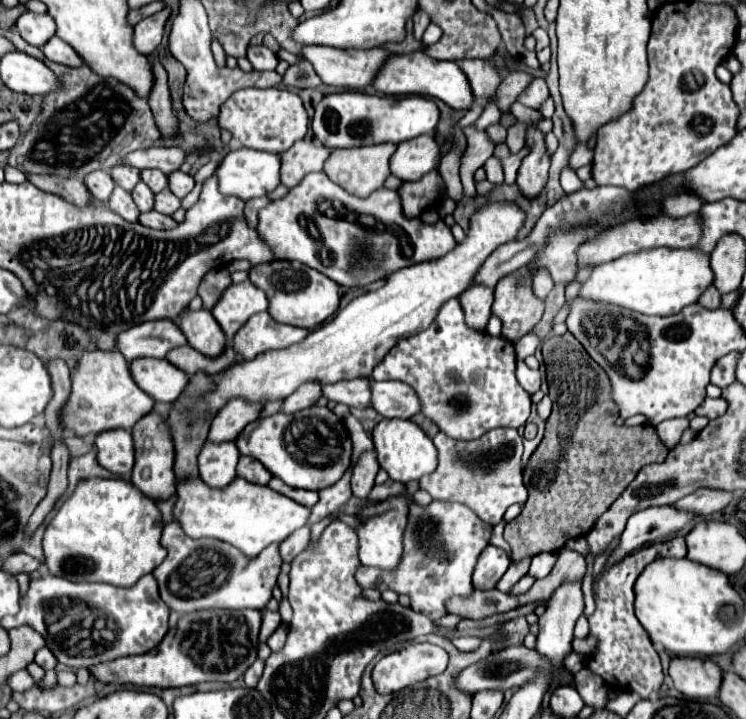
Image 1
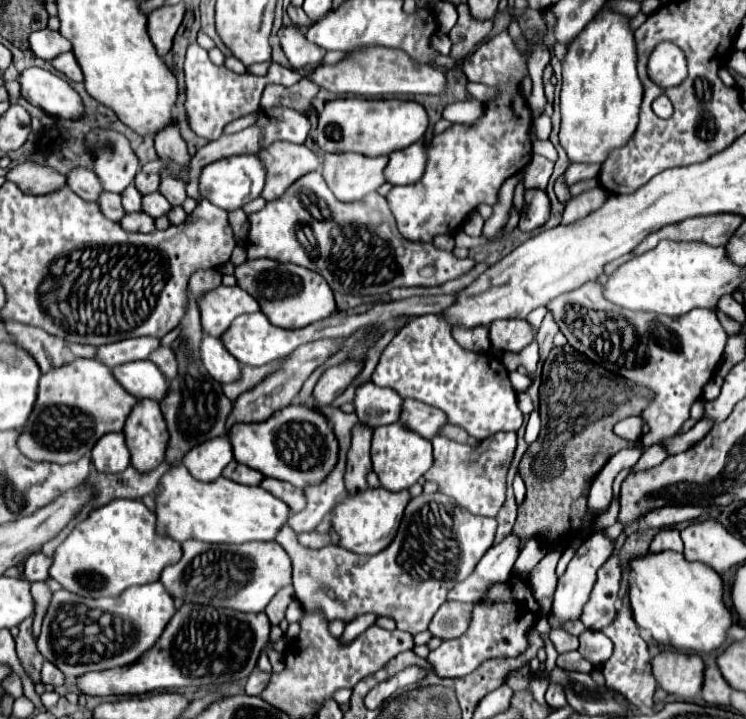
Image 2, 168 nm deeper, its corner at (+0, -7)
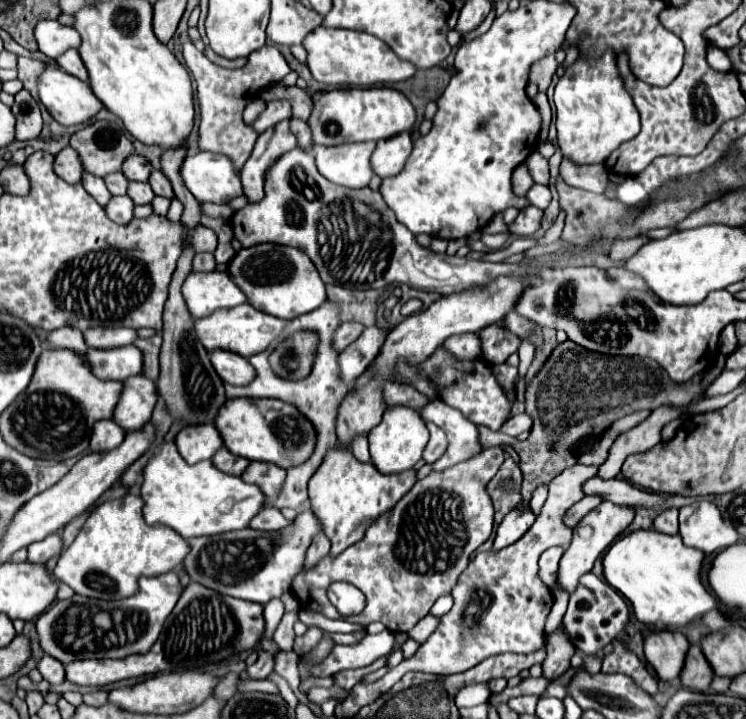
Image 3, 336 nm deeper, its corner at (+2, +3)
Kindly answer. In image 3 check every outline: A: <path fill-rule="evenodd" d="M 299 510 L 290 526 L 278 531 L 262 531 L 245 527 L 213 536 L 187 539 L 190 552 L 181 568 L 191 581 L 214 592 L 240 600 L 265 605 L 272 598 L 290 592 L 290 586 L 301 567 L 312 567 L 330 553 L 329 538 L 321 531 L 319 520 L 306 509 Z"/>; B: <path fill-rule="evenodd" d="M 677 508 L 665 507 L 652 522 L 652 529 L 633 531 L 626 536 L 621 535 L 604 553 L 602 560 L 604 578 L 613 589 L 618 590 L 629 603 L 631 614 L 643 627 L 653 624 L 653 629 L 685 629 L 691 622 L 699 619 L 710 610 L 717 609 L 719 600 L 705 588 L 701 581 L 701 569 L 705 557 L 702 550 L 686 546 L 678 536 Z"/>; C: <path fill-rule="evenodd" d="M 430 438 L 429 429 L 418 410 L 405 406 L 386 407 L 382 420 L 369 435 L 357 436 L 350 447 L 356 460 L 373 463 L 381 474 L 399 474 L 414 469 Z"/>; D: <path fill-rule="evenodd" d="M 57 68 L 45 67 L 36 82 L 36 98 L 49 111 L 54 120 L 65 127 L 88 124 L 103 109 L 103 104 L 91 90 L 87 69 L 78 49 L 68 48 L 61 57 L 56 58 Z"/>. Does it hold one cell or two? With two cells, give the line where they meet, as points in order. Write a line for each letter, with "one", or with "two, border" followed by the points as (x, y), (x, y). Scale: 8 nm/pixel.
A: two, border (320, 531), (311, 539), (306, 550), (305, 565)
B: two, border (652, 529), (665, 533), (677, 535)
C: two, border (368, 435), (367, 448), (372, 462)
D: two, border (58, 67), (82, 81), (87, 81)

